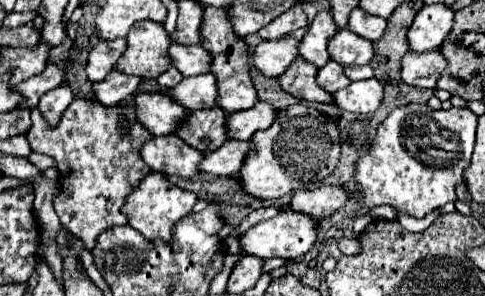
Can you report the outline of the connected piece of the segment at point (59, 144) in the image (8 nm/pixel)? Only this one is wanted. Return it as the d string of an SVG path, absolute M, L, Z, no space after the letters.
M76 99L62 113L58 127L48 127L38 109L32 109L32 129L28 131L32 151L56 159L60 171L60 193L54 199L54 209L62 227L84 241L84 249L96 245L96 237L116 225L126 225L128 219L120 213L128 193L140 185L150 173L140 157L140 147L152 137L138 121L136 109L104 107L98 101Z

